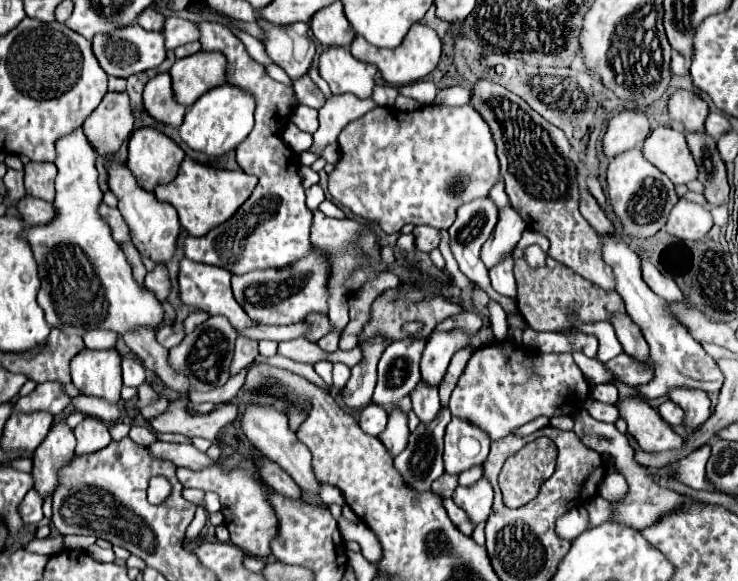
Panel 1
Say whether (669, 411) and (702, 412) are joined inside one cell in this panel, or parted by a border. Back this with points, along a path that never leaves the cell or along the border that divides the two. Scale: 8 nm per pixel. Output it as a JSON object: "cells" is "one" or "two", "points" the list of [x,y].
{"cells":"two","points":[[669,399],[672,400],[672,402],[678,404],[678,406],[680,406],[680,408],[684,410],[685,416],[683,424]]}

